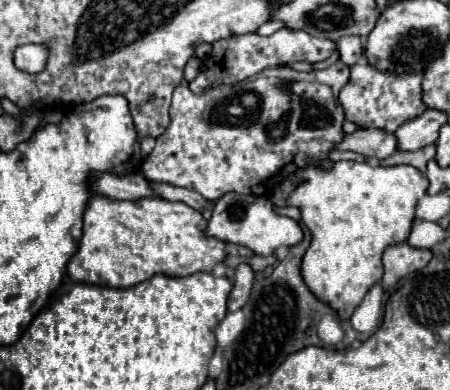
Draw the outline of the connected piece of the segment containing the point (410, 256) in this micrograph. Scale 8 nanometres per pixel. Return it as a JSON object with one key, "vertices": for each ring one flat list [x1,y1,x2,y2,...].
{"vertices":[[402,242,388,246,382,260,384,260,384,278,382,278,384,288,392,288,406,274,422,270,432,260,432,252,412,248,408,242]]}

